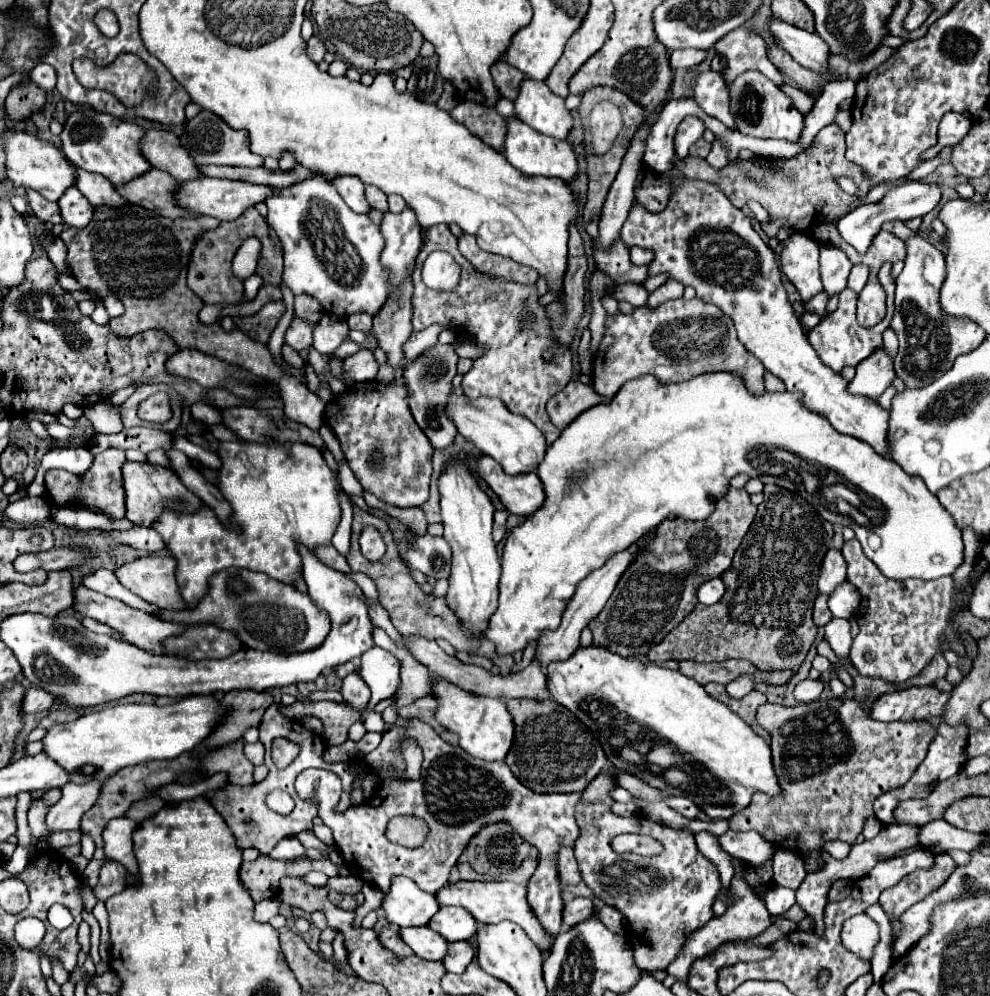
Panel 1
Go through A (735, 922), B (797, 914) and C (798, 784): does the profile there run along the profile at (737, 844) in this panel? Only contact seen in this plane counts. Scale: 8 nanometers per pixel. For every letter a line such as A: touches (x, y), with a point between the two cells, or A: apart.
A: touches (739, 859)
B: apart
C: touches (758, 834)

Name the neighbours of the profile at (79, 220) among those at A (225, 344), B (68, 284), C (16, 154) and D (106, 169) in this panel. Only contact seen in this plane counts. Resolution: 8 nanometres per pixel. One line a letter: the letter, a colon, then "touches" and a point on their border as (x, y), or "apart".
A: touches (85, 226)
B: apart
C: touches (65, 192)
D: apart

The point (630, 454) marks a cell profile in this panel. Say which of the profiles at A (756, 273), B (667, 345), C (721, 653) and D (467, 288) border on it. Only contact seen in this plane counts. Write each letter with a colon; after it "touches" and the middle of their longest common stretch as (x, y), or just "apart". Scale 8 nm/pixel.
A: touches (835, 428)
B: touches (687, 380)
C: touches (802, 498)
D: touches (556, 439)

